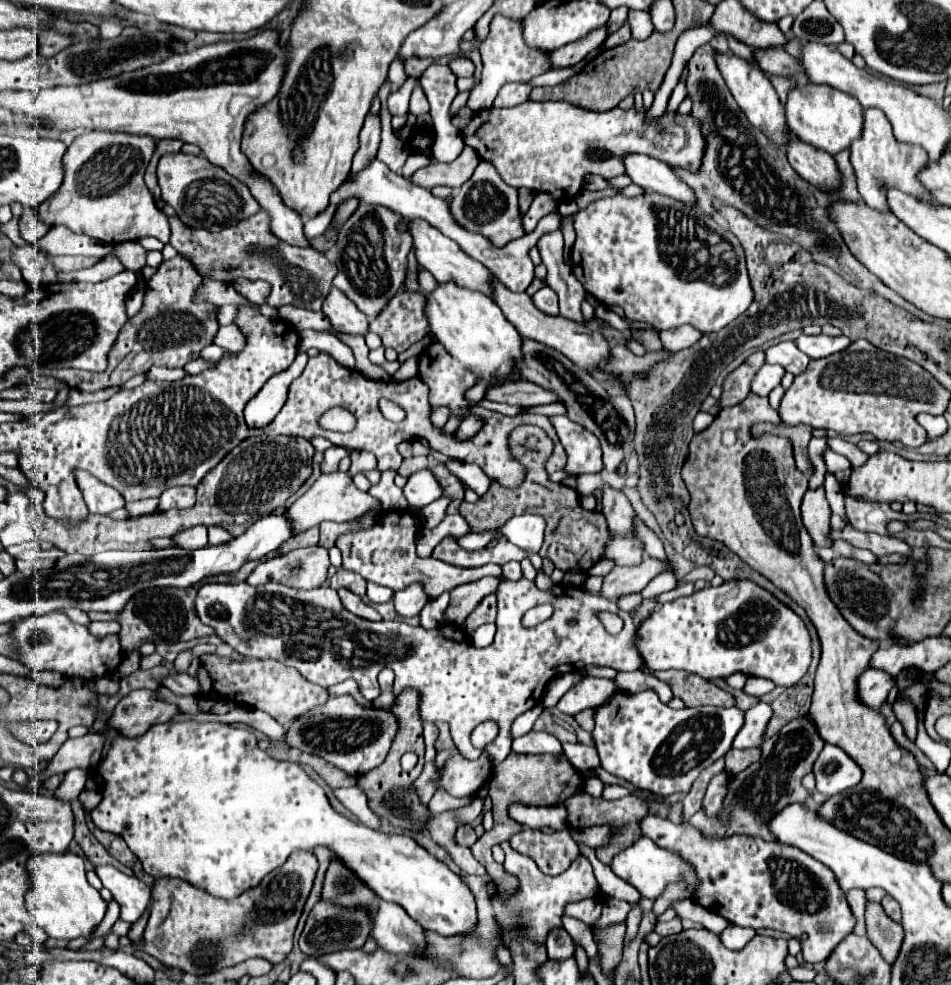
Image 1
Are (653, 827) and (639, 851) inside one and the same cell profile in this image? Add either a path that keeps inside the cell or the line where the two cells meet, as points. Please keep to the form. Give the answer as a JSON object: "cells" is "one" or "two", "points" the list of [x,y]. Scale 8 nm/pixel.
{"cells":"two","points":[[641,836],[647,836],[660,848],[665,848],[678,854],[681,861],[688,862],[693,868]]}

